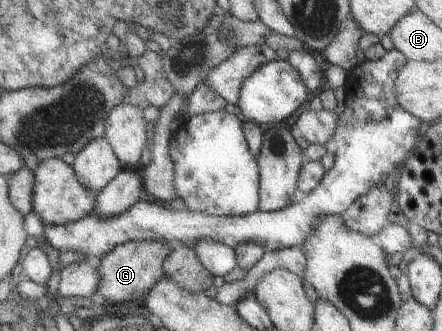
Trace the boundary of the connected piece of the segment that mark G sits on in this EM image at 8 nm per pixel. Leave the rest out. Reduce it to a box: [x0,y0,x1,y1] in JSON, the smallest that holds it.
[91,239,173,302]

